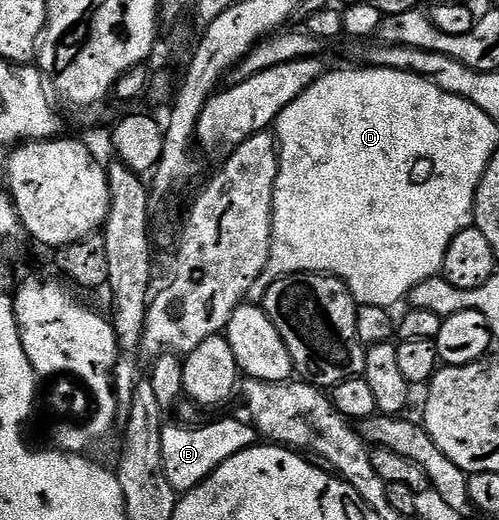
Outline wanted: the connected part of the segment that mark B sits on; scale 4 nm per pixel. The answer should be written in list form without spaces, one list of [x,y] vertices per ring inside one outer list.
[[[248,420],[242,421],[213,421],[210,425],[198,424],[194,427],[189,423],[162,424],[161,438],[163,439],[163,471],[167,471],[167,480],[178,495],[189,493],[203,479],[207,479],[231,455],[244,449],[250,449],[258,444],[259,434]]]

